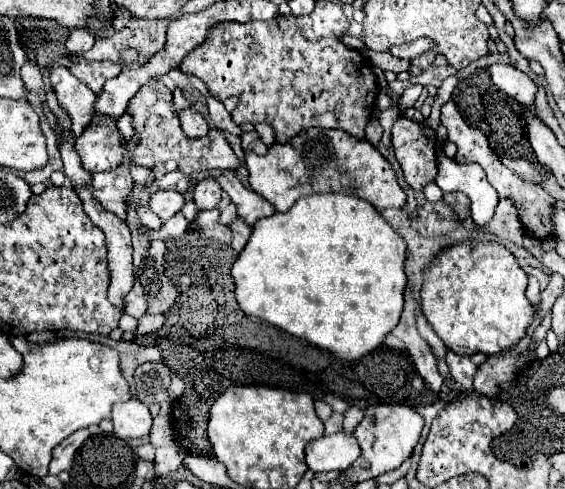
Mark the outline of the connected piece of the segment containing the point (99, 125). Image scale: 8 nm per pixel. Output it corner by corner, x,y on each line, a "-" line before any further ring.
93,116
91,124
77,138
75,148
89,172
109,172
123,160
123,136
117,134
117,120

